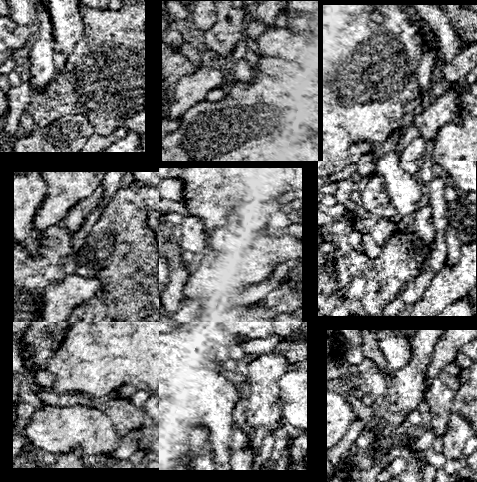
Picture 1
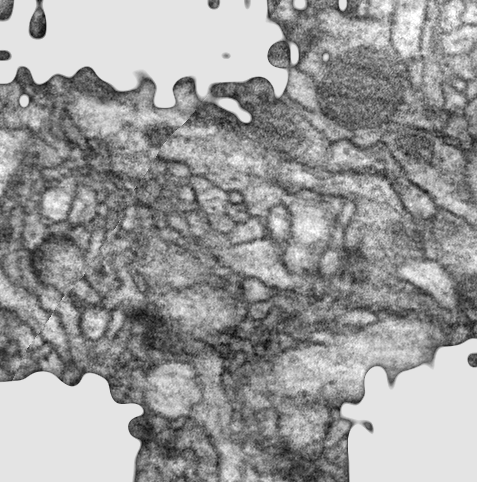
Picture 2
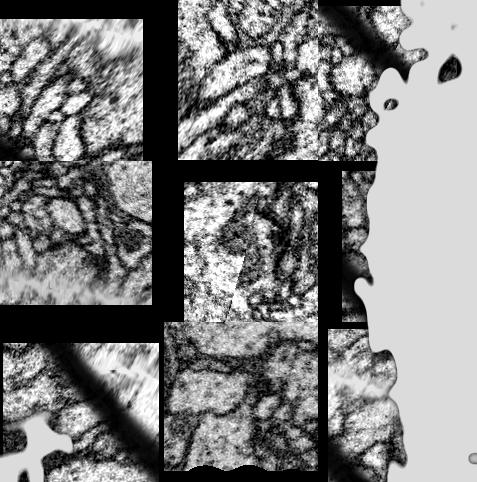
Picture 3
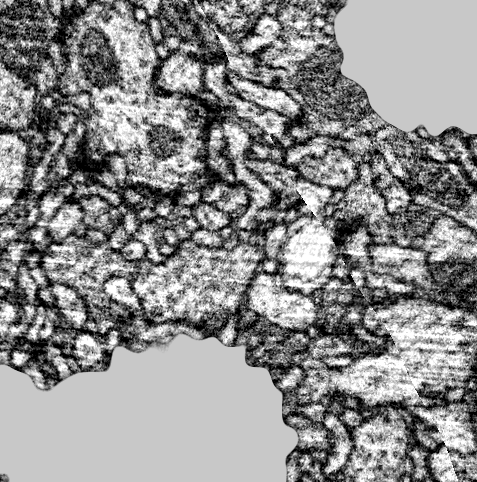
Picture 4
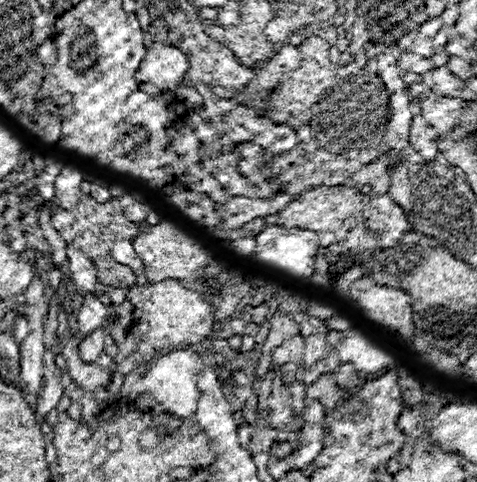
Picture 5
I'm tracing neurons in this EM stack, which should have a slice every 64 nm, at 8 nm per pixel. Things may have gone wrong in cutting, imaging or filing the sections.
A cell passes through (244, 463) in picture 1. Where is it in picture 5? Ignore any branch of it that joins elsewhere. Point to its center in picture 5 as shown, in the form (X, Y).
(236, 473)

